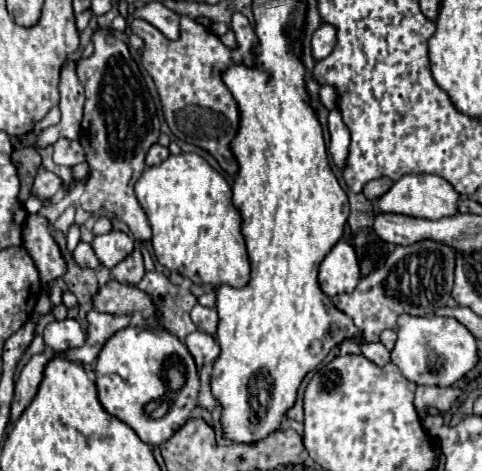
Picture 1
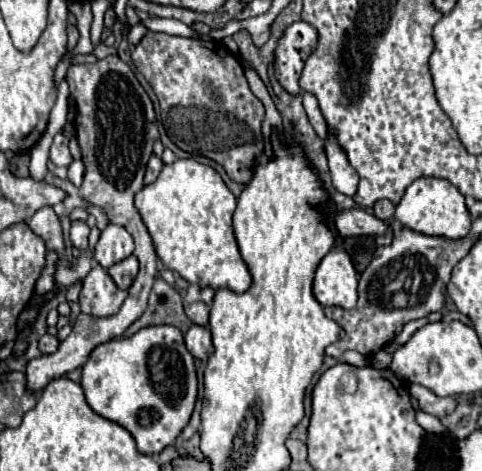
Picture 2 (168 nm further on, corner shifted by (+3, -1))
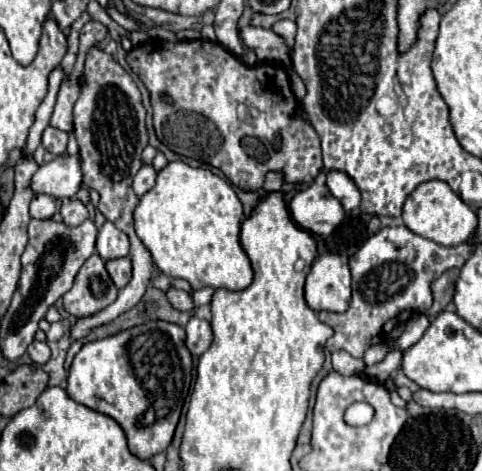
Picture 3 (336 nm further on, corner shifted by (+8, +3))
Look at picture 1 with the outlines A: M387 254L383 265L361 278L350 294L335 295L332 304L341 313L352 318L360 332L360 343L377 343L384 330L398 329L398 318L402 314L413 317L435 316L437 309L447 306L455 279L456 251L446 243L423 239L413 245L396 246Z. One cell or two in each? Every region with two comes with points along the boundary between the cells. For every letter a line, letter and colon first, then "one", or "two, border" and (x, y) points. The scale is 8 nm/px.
A: one

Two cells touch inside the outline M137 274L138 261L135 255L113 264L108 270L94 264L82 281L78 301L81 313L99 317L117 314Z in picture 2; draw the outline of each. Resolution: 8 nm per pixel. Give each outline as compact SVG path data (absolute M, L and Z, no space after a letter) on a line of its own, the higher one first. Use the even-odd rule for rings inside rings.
M128 256L128 258L121 260L121 262L113 264L113 266L108 268L107 272L121 290L128 291L138 274L138 261L136 256Z
M94 264L83 278L79 301L81 313L92 316L113 316L125 301L128 291L121 290L107 270Z

